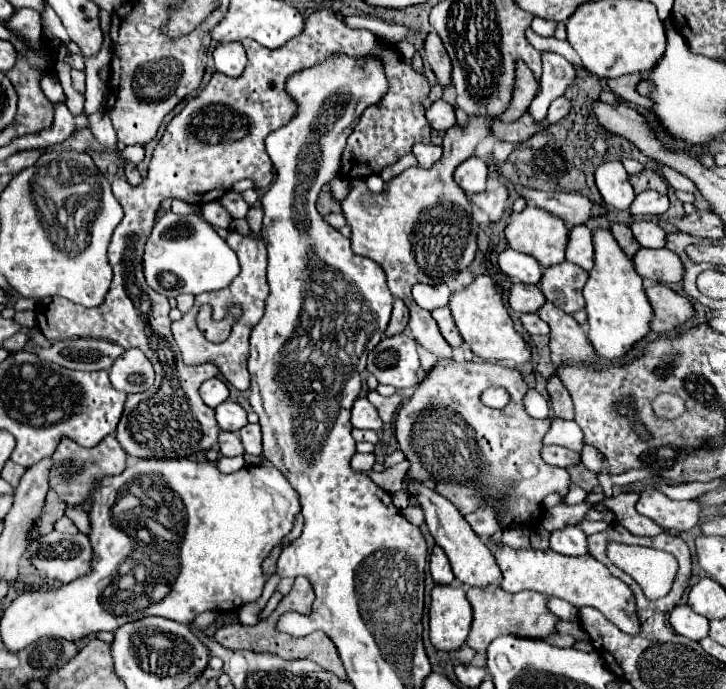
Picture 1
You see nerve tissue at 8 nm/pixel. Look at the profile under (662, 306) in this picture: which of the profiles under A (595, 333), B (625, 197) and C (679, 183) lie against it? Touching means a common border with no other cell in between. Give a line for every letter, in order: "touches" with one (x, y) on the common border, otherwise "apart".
A: touches (651, 308)
B: apart
C: apart

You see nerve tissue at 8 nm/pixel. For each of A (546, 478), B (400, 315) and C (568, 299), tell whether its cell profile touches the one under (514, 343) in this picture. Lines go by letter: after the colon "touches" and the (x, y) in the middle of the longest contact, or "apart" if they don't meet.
A: touches (490, 360)
B: apart
C: apart

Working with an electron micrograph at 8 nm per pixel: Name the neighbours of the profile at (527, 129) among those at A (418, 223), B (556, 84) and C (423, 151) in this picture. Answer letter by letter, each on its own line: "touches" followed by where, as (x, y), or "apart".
A: touches (491, 128)
B: touches (533, 121)
C: apart

